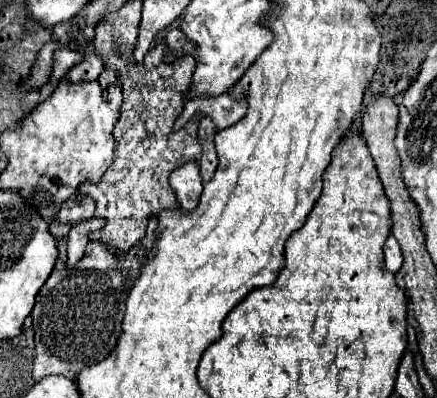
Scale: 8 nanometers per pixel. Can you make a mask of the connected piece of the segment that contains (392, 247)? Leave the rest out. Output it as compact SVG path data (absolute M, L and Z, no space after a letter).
M392 235L384 243L384 263L386 263L386 269L392 273L396 273L402 265L402 251L400 251L398 241Z

